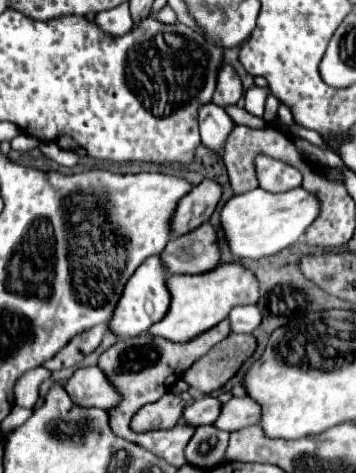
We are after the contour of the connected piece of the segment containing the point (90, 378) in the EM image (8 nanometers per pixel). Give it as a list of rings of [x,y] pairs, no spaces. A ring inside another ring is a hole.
[[[99,366],[79,368],[65,384],[67,392],[73,392],[73,400],[83,406],[97,406],[111,410],[119,404],[121,392],[109,384],[109,378]],[[77,392],[77,396],[75,396]]]

